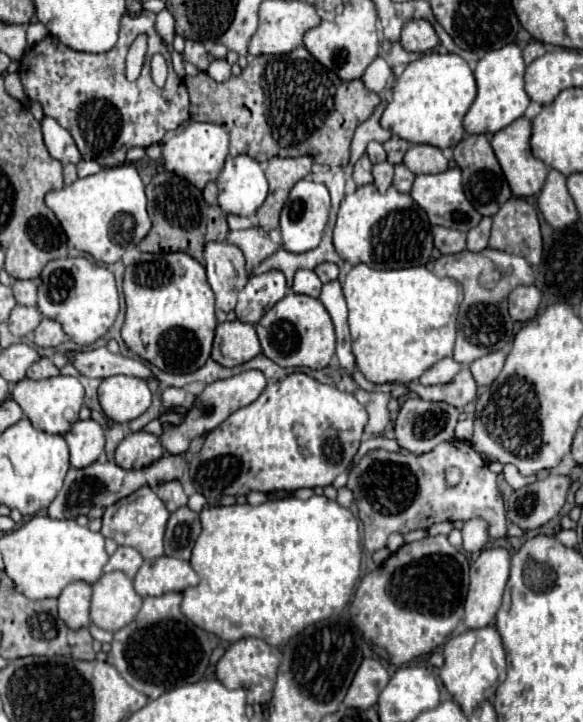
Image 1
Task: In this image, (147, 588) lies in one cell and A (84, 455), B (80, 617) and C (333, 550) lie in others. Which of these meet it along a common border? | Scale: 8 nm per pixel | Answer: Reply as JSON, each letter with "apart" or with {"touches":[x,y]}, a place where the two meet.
{"A":"apart","B":"apart","C":{"touches":[195,573]}}

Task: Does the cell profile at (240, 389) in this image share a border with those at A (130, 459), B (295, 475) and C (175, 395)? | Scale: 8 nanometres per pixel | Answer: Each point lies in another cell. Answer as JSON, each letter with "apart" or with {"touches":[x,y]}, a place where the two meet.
{"A":{"touches":[161,444]},"B":{"touches":[237,409]},"C":{"touches":[192,403]}}

